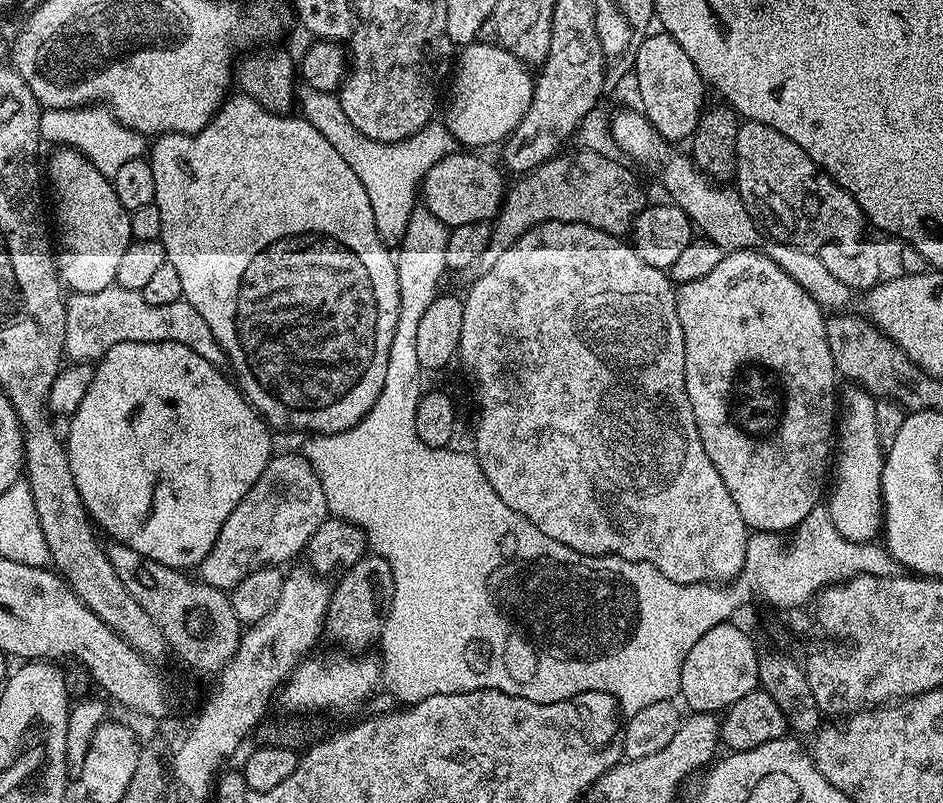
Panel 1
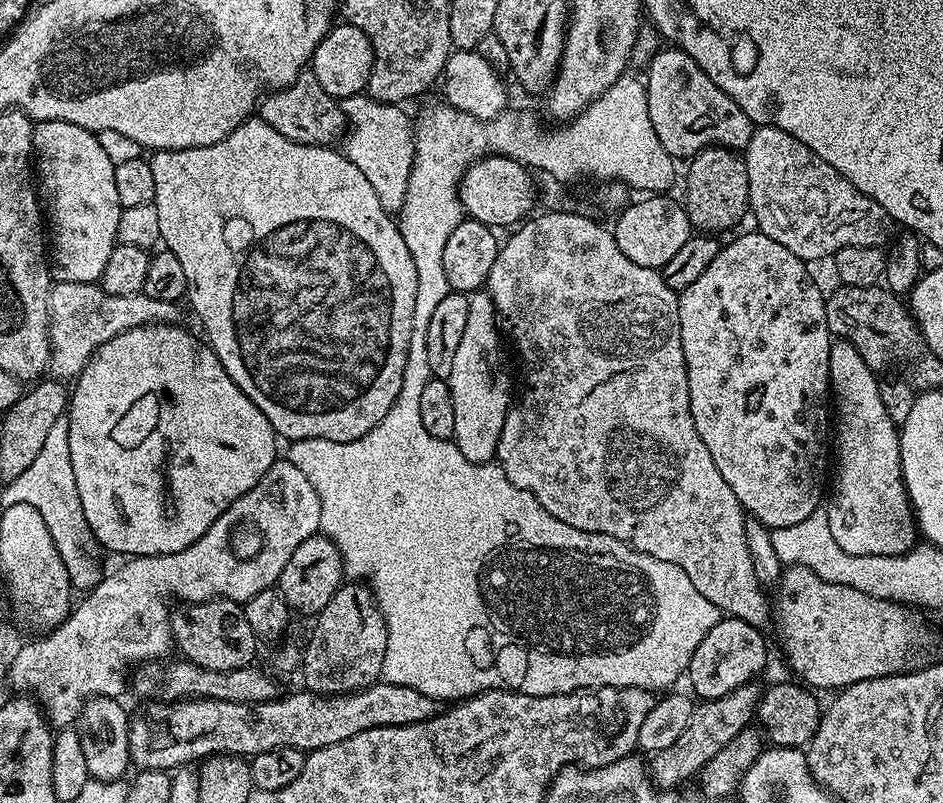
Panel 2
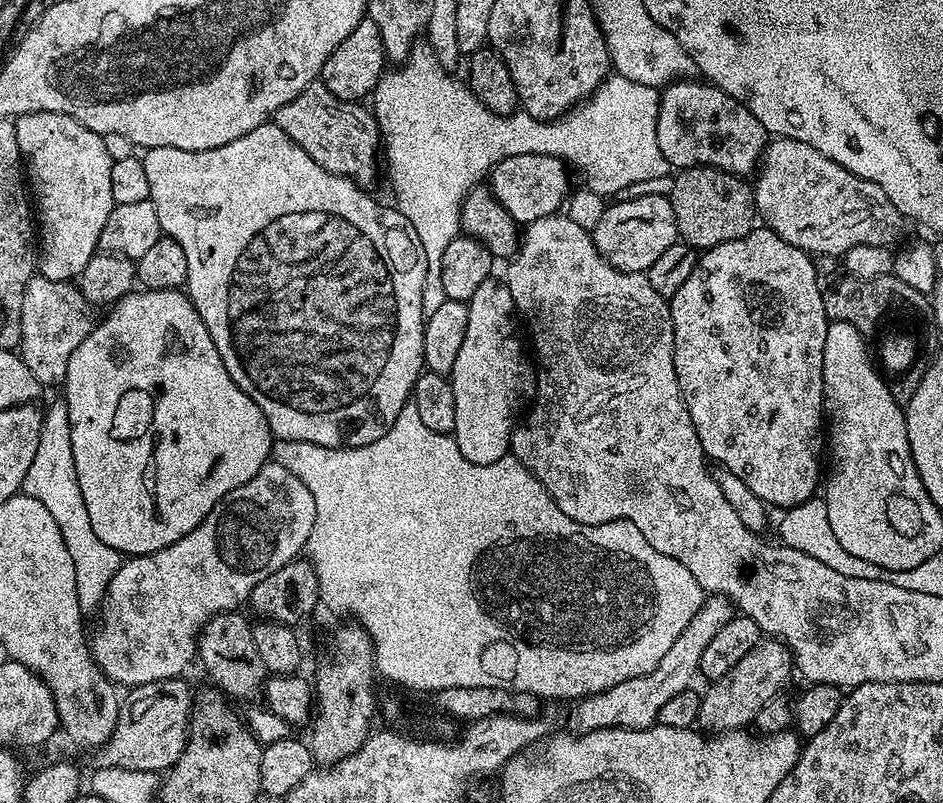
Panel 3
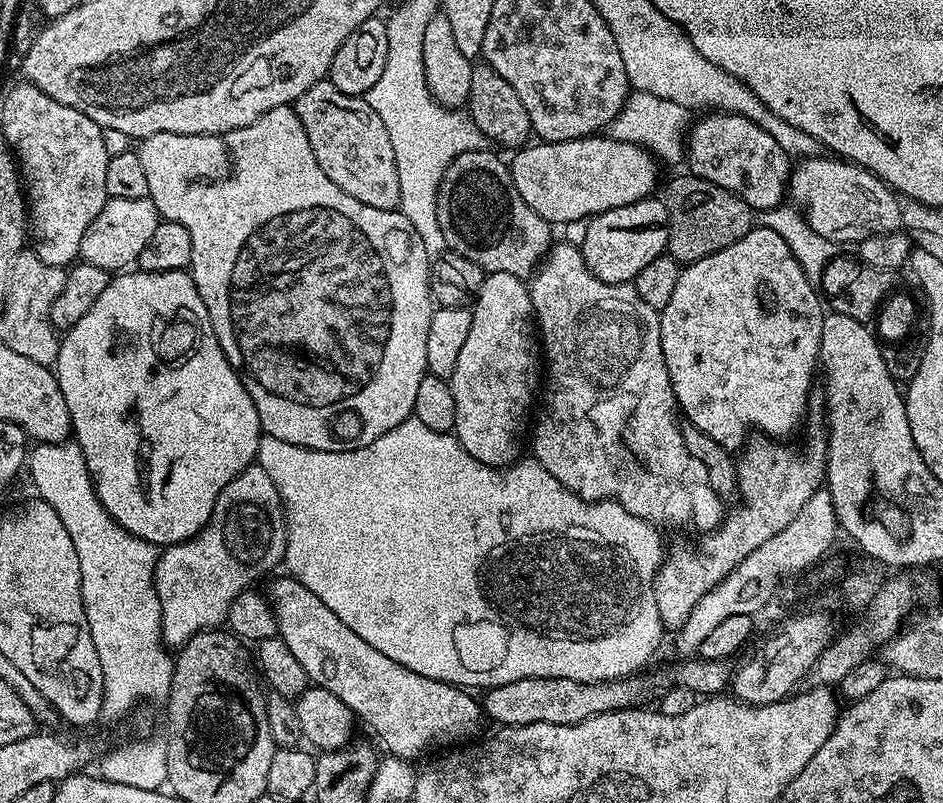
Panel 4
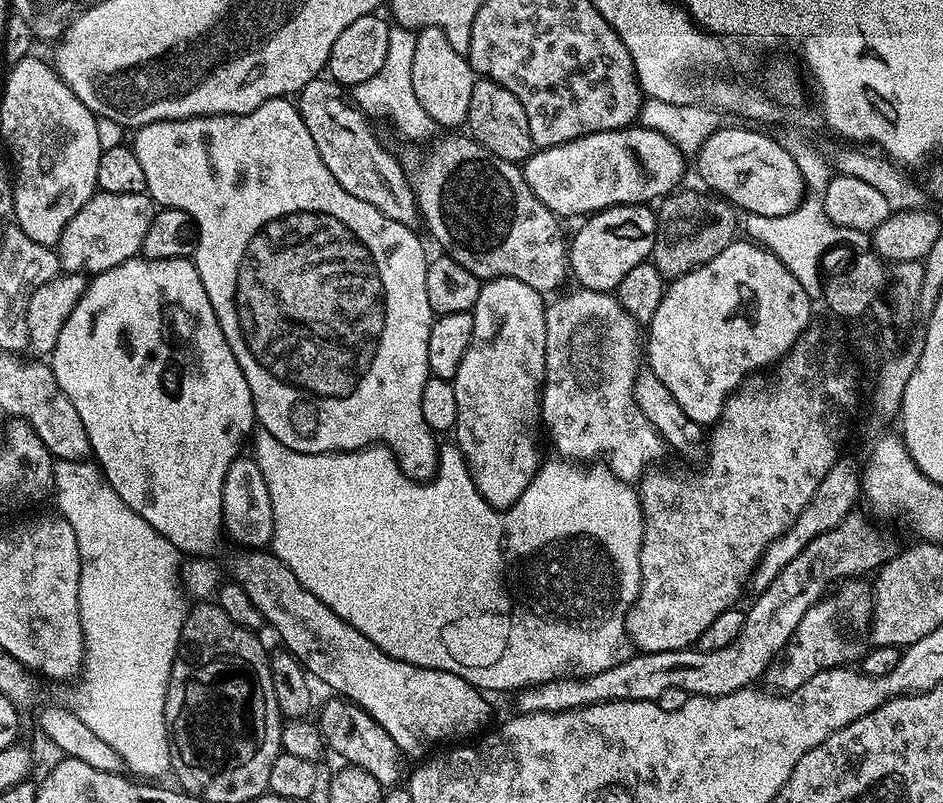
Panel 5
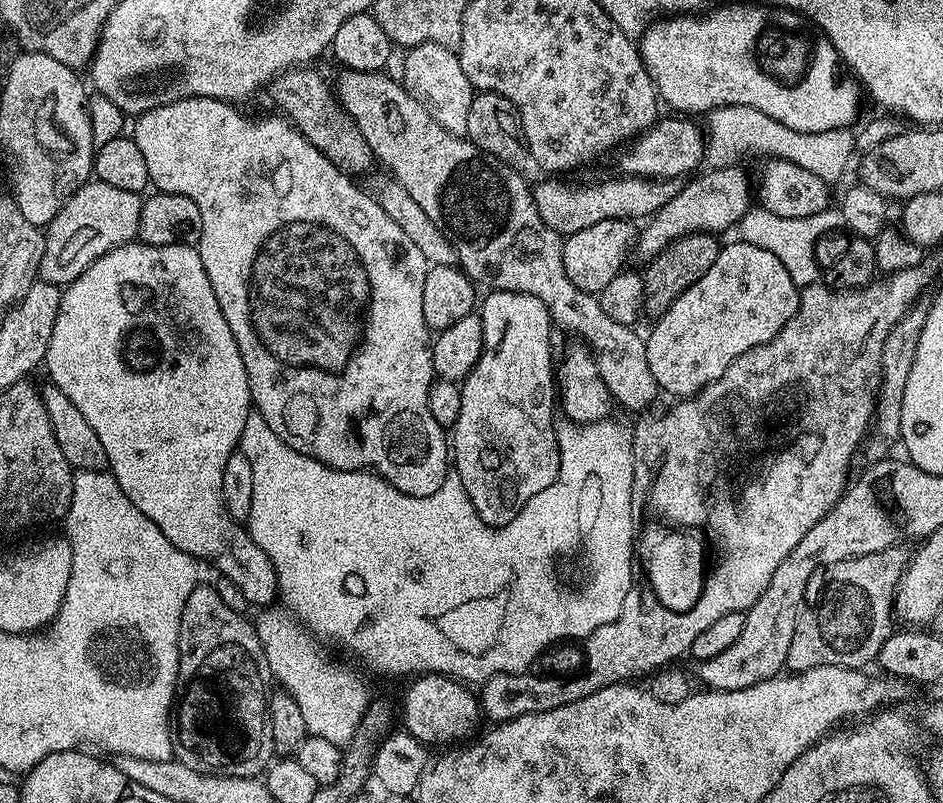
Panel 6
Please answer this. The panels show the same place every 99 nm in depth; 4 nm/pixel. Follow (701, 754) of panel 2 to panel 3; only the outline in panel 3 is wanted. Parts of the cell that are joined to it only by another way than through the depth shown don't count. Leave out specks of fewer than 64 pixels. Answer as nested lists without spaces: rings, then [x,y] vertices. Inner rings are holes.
[[[762,638],[750,650],[750,654],[738,662],[738,666],[726,670],[722,678],[711,681],[708,689],[703,689],[699,727],[708,734],[747,729],[755,721],[758,712],[776,695],[785,691],[784,683],[791,676],[794,676],[792,651],[782,640]]]

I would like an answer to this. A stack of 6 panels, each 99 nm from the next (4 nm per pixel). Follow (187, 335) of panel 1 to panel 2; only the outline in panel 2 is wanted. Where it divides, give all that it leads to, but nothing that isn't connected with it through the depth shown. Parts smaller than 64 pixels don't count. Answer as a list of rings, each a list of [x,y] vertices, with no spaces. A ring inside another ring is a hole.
[[[65,280],[53,283],[48,290],[48,341],[52,347],[48,372],[61,382],[75,381],[98,350],[98,346],[143,324],[179,321],[180,307],[179,303],[155,300],[138,292],[106,294],[99,283],[83,284]]]

